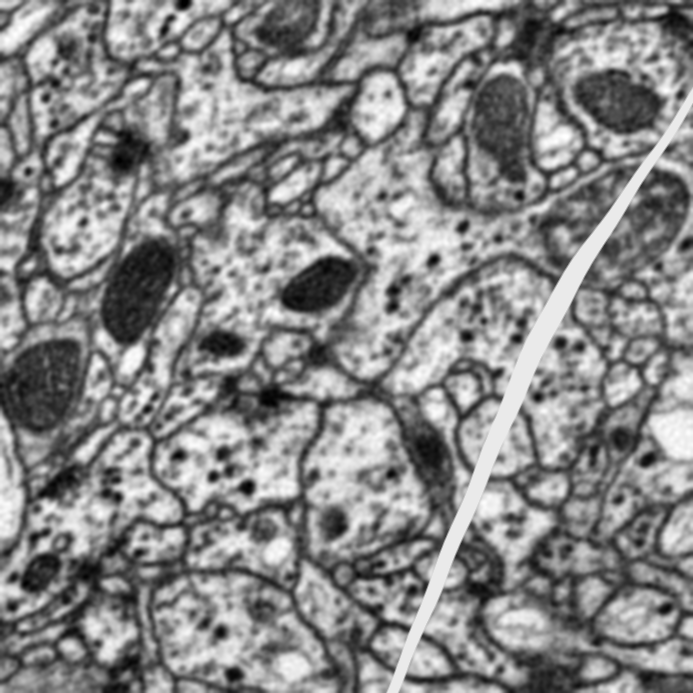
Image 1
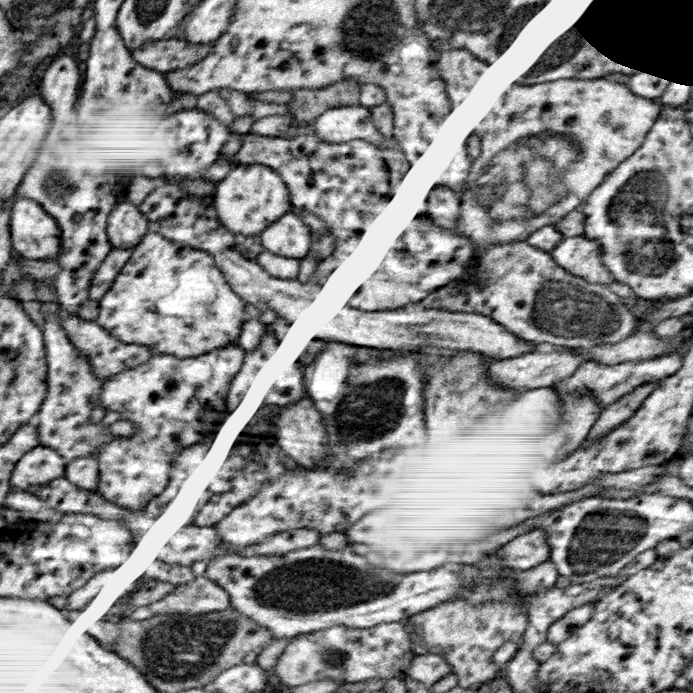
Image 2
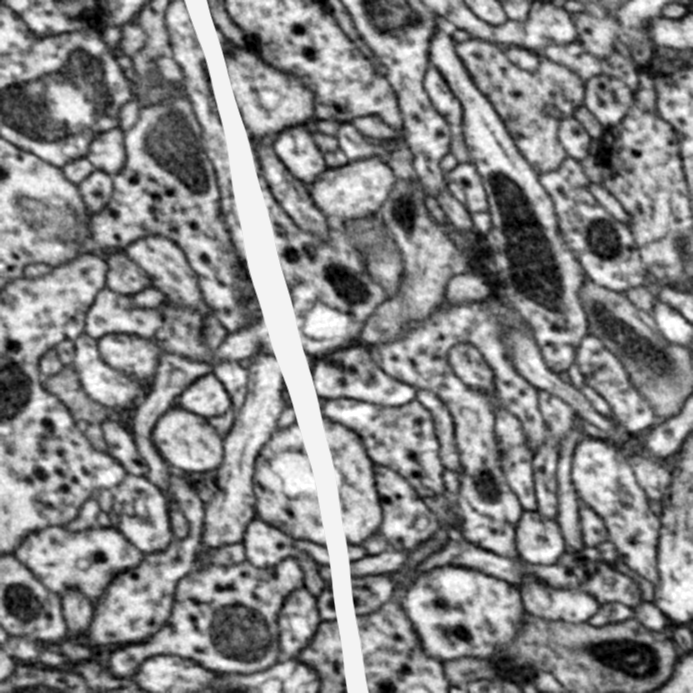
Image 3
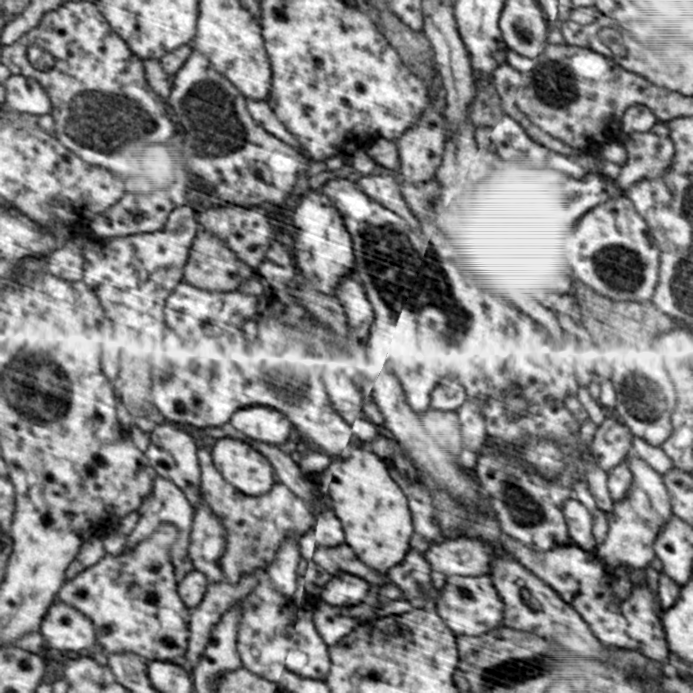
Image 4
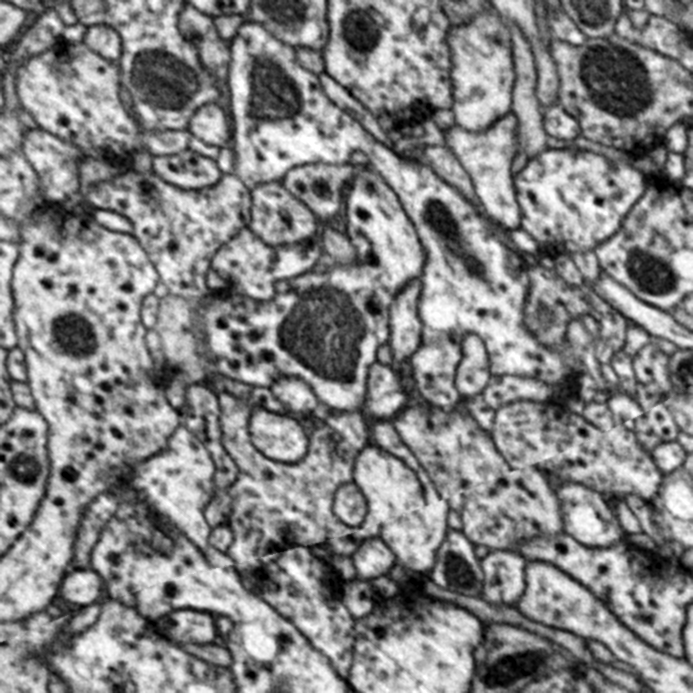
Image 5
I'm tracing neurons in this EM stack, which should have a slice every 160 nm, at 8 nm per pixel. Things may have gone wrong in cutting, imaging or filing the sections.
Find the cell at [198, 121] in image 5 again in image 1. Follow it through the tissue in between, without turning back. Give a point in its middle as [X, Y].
[554, 141]

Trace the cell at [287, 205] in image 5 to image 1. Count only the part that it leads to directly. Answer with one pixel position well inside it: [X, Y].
[588, 306]

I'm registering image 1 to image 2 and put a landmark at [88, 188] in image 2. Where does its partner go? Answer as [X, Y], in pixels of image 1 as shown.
[461, 613]

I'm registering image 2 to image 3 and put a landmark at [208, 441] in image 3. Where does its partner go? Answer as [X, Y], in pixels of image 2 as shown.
[243, 218]

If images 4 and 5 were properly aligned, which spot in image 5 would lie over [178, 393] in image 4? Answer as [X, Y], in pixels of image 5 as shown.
[210, 351]

